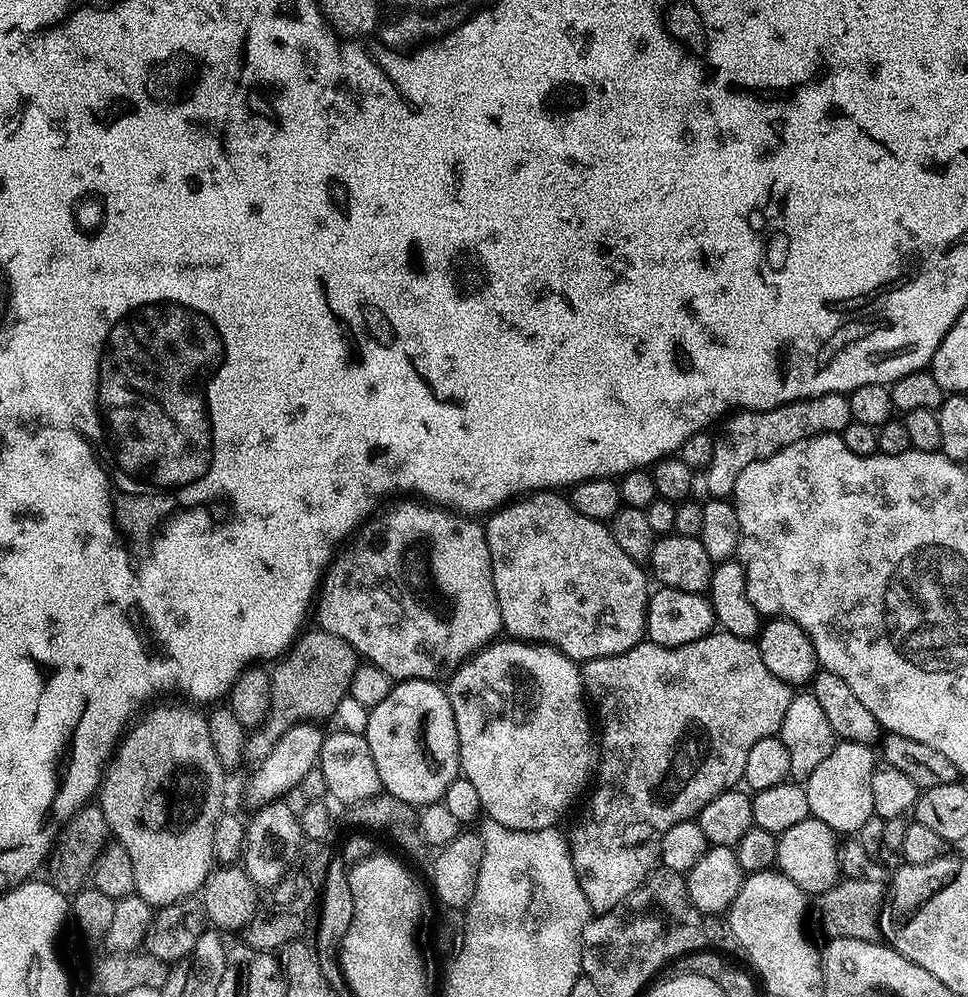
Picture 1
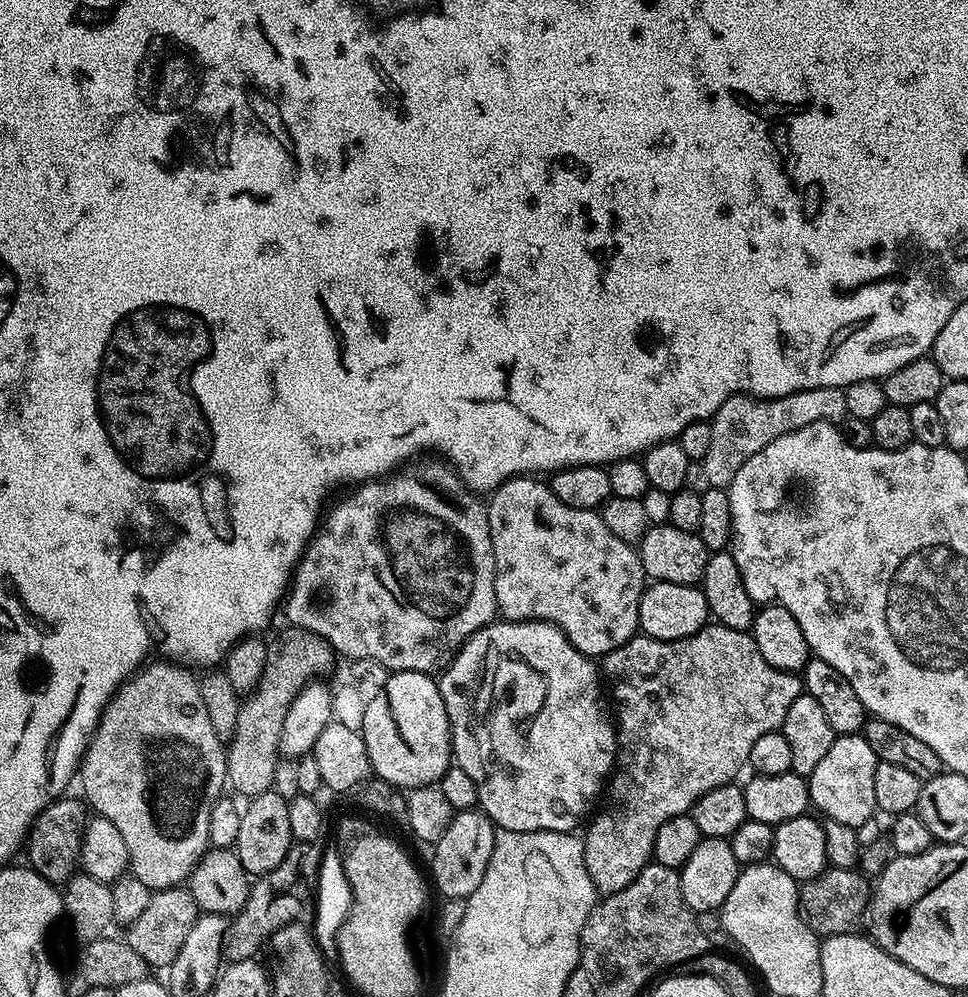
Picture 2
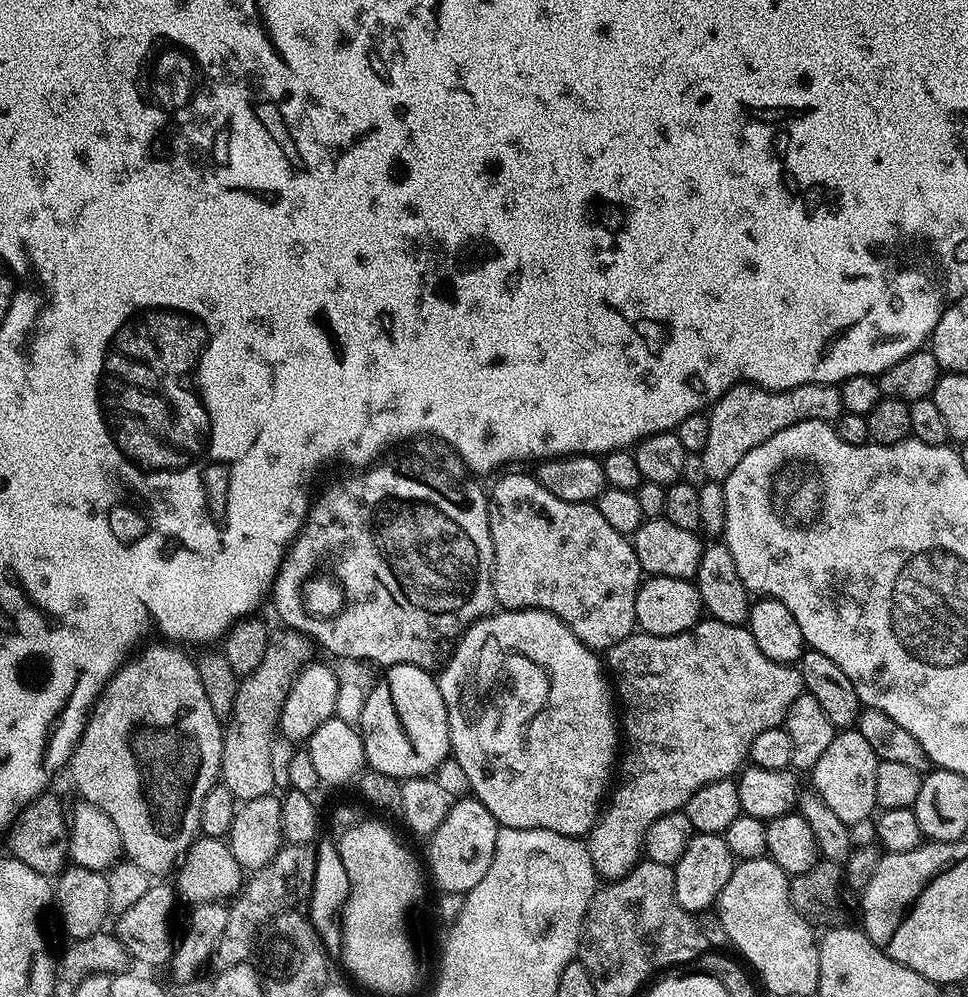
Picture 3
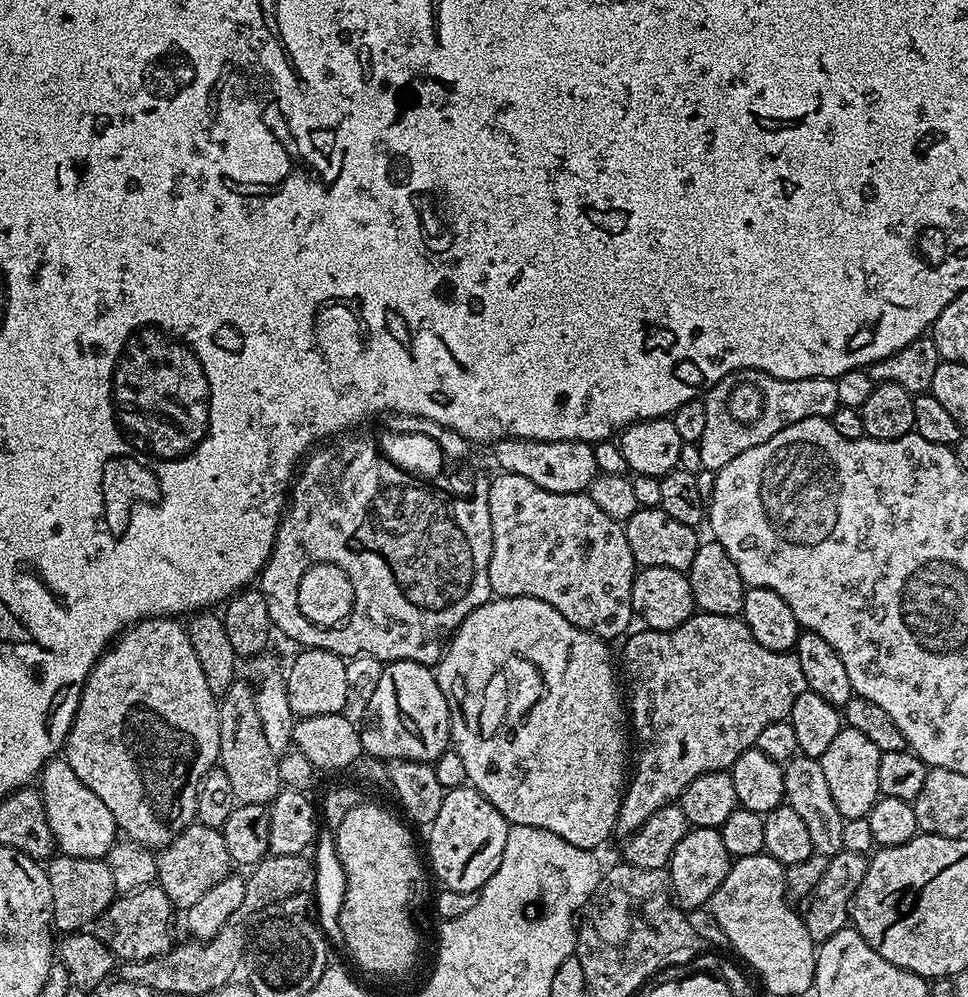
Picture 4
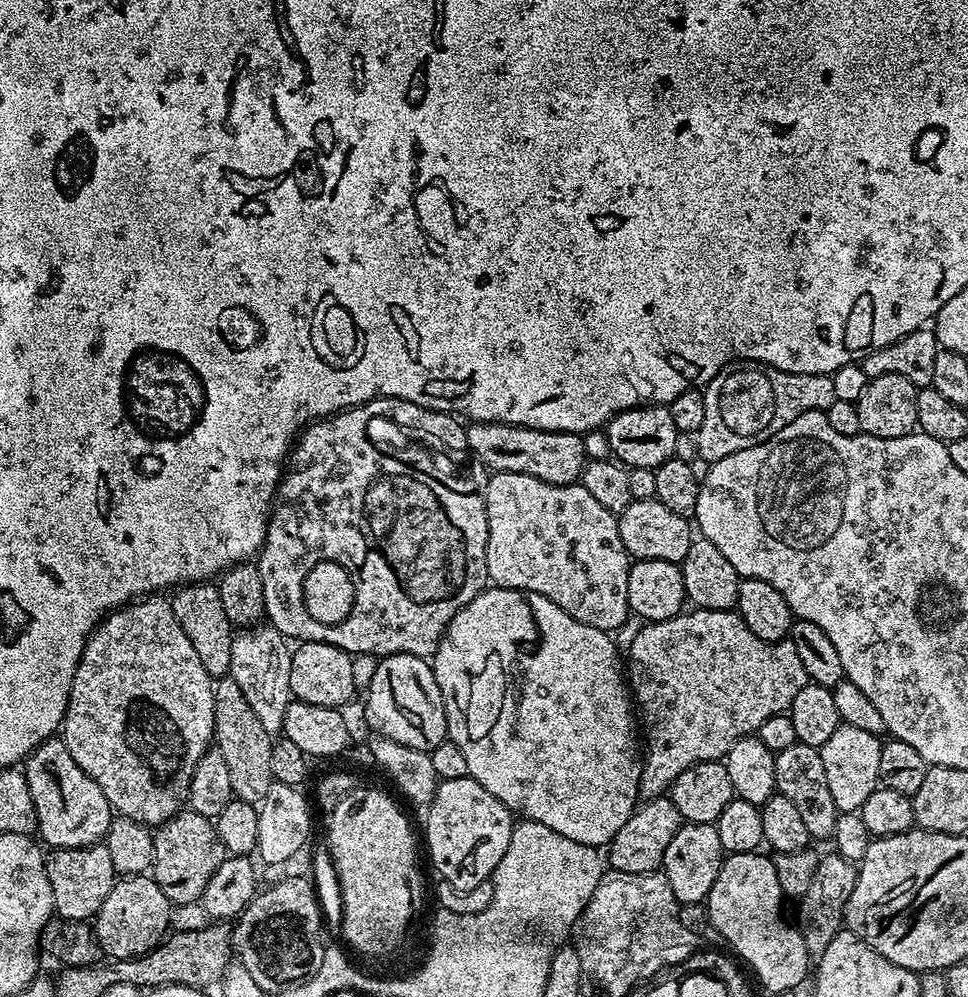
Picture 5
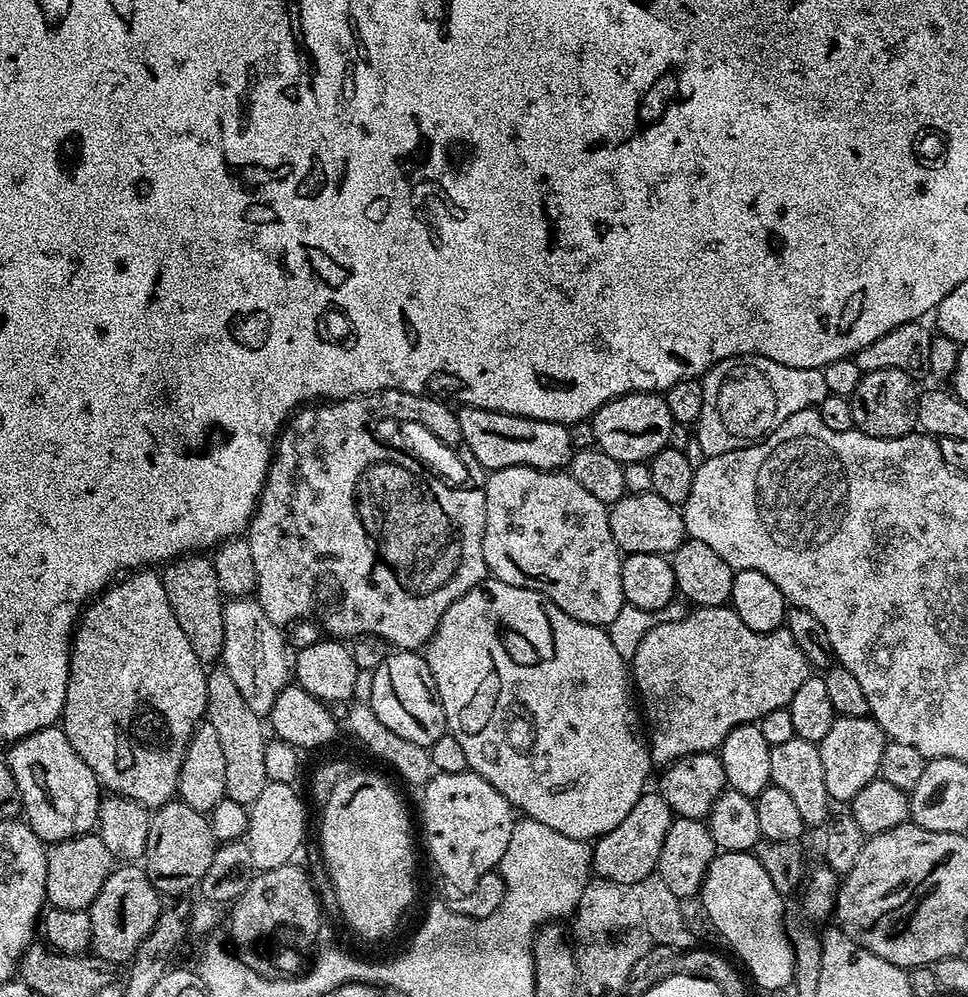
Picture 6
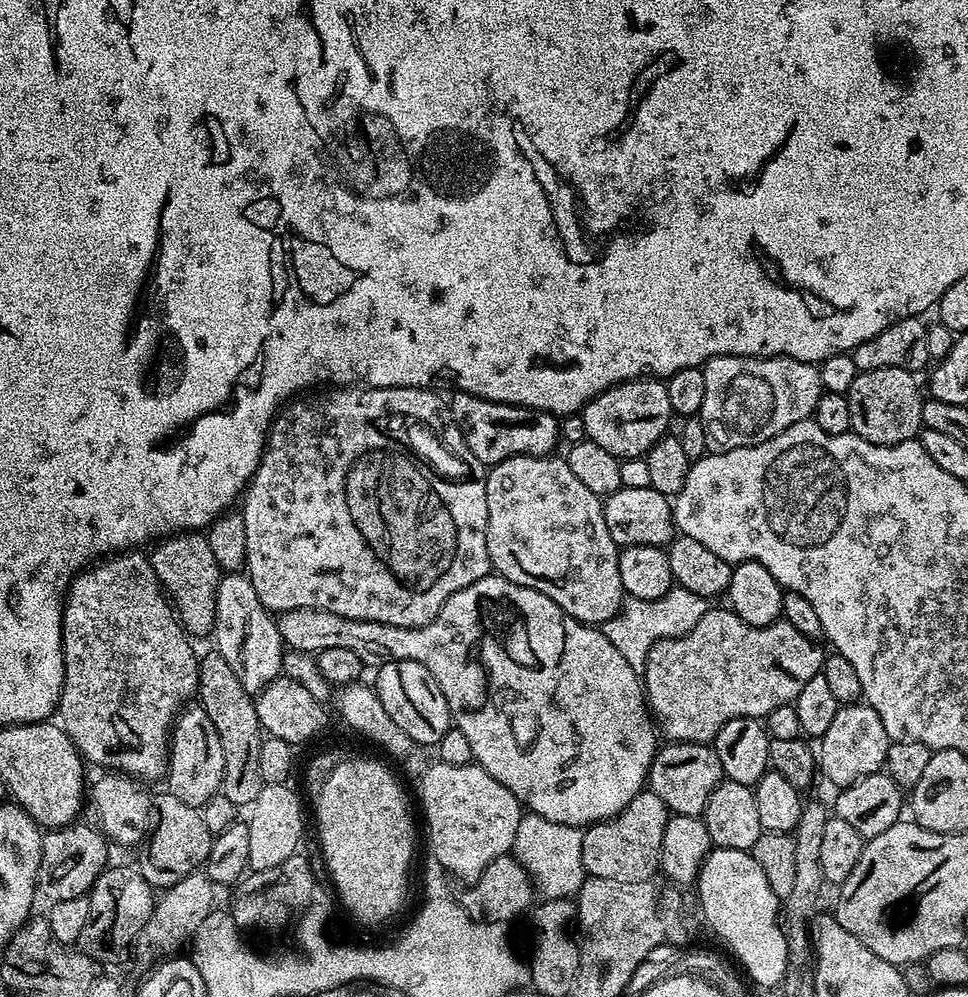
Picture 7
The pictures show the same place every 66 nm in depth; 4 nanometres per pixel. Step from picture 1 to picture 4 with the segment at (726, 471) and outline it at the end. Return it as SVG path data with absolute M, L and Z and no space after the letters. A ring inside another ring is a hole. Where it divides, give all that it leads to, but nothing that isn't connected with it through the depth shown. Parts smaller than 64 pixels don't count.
M744 368L741 372L726 374L717 384L707 389L703 397L706 406L706 431L702 433L699 448L702 456L703 468L719 472L726 462L738 458L738 454L746 454L754 446L762 446L778 430L790 426L794 422L802 422L811 416L831 418L840 407L838 402L838 386L835 380L826 378L806 378L805 380L779 380L765 372L753 368Z

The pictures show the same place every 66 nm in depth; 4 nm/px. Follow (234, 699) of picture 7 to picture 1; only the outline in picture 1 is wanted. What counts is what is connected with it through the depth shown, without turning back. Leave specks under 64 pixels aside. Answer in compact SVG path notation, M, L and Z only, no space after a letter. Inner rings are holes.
M323 630L316 632L301 631L293 640L292 645L282 656L275 661L270 675L270 702L268 715L261 721L258 727L247 737L247 755L253 756L256 762L265 760L270 754L274 743L274 734L288 728L291 724L297 724L305 718L320 718L316 716L337 715L338 709L343 705L345 697L349 695L349 688L354 681L356 670L360 665L360 658L355 648L351 648L342 638Z

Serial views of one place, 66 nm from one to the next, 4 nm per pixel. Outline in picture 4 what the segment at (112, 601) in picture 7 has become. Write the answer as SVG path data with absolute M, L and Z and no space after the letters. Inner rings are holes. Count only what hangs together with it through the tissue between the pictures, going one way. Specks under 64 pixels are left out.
M145 618L133 624L131 628L124 629L106 651L96 659L96 664L90 670L90 674L84 683L84 689L78 702L76 717L72 719L72 725L68 731L68 739L62 745L63 759L67 760L70 770L82 778L102 803L106 805L110 814L114 814L114 822L117 829L122 830L123 835L135 844L143 848L159 850L170 843L183 828L188 827L196 819L196 795L198 786L204 775L214 767L220 758L220 705L218 698L211 692L206 684L206 677L202 674L201 663L194 654L194 647L190 644L185 625L176 618Z

